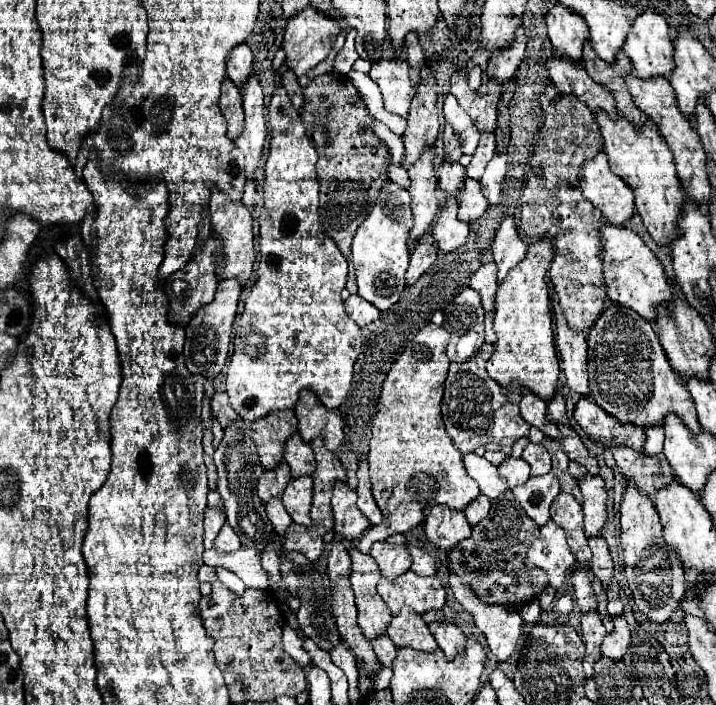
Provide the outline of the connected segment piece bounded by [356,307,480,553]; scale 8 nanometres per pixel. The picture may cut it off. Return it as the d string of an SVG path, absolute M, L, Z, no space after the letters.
M394 307L394 309L390 309L390 311L380 313L380 319L378 319L378 321L374 321L374 323L370 323L370 325L362 327L362 333L380 333L380 335L378 335L378 339L376 339L376 341L372 341L372 343L368 345L368 347L376 347L376 349L372 349L372 351L370 351L370 355L366 355L366 359L362 361L362 365L368 365L368 363L380 363L380 361L378 361L378 359L380 359L380 353L382 353L382 355L384 355L384 353L388 353L388 357L390 357L390 359L384 359L384 361L392 361L392 367L388 369L386 379L384 379L384 385L382 385L382 395L380 395L380 401L378 401L378 411L376 411L376 415L374 415L372 423L370 423L372 437L370 437L370 451L368 451L368 465L370 465L372 495L374 495L374 499L376 499L376 503L378 503L378 507L380 507L382 515L384 515L384 521L382 521L380 525L376 525L376 527L370 527L370 529L362 535L362 539L356 543L356 549L358 549L360 553L370 553L370 545L372 545L374 541L386 541L386 537L390 537L390 535L394 535L394 533L406 533L406 531L414 529L416 525L420 525L420 523L422 523L422 515L424 515L424 509L426 509L426 507L430 507L430 505L448 505L448 507L450 507L450 509L454 509L454 511L464 511L464 509L466 509L466 505L468 505L470 501L474 501L474 499L480 495L480 489L478 489L478 485L472 481L472 477L466 473L464 463L462 463L462 453L460 453L460 451L456 451L456 447L454 447L452 439L448 437L448 433L446 433L446 429L444 429L442 413L440 413L440 401L442 401L444 381L446 381L448 365L450 365L450 361L448 361L448 357L446 357L446 345L448 345L448 337L450 337L450 333L446 333L446 329L444 329L444 327L438 327L438 325L434 325L434 323L428 323L428 325L424 325L424 327L420 327L420 329L418 329L418 327L412 327L412 323L408 323L408 325L406 325L406 317L404 317L404 315L402 315L396 307Z

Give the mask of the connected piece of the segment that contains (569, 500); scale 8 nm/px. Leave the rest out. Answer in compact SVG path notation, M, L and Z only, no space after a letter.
M560 493L552 507L550 507L550 517L556 525L560 525L566 531L568 547L572 555L578 559L578 563L586 565L592 557L590 547L588 547L588 537L584 535L584 513L582 505L568 493Z

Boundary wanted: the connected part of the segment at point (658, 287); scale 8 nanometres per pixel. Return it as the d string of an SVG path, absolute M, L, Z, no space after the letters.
M604 223L600 229L600 257L604 265L604 281L606 281L606 295L612 301L618 301L620 305L626 305L634 309L638 315L642 315L648 321L654 321L654 307L666 305L666 301L672 299L672 291L668 285L668 279L664 275L662 263L656 259L656 255L646 247L646 243L638 237L636 231L626 227L614 227L610 223Z

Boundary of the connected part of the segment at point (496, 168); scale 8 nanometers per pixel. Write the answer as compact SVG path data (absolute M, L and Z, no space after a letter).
M494 155L492 161L488 163L482 179L480 179L480 185L482 185L482 193L484 197L488 199L490 205L496 205L500 203L502 199L502 185L504 185L504 177L506 177L506 155Z

